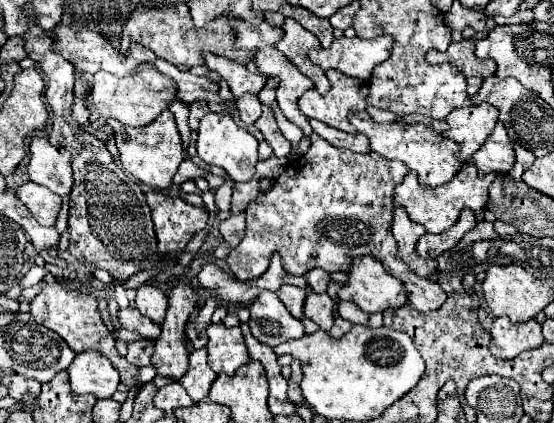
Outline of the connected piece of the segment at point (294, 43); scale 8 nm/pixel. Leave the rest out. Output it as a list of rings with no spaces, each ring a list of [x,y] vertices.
[[[286,17],[286,23],[282,25],[282,29],[284,29],[284,37],[274,47],[282,51],[286,59],[290,59],[290,63],[298,67],[300,73],[310,77],[316,91],[324,95],[330,89],[330,83],[324,71],[308,59],[308,49],[320,47],[320,41],[310,31],[306,31],[300,23],[296,23],[296,19],[290,19],[290,17]]]

